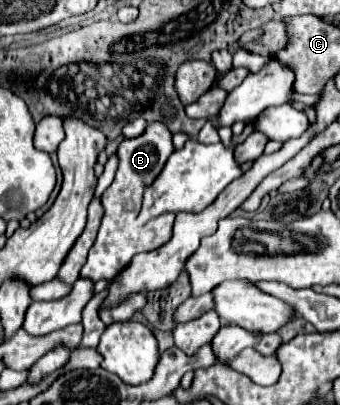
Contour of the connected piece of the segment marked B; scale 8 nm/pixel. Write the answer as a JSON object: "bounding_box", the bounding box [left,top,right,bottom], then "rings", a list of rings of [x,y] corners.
{"bounding_box":[79,123,175,283],"rings":[[[153,123],[137,139],[125,139],[119,143],[119,149],[117,149],[119,169],[117,169],[117,175],[115,175],[113,183],[109,185],[109,189],[101,195],[101,203],[105,207],[105,217],[101,221],[97,241],[89,251],[87,263],[83,265],[83,269],[79,273],[81,277],[91,279],[93,283],[97,283],[101,279],[113,279],[129,265],[131,257],[135,257],[137,253],[159,249],[161,245],[165,245],[171,239],[175,213],[163,213],[141,227],[135,227],[131,223],[139,215],[145,187],[155,181],[155,177],[161,173],[161,169],[165,167],[165,163],[173,151],[175,149],[171,143],[171,133],[163,123]]]}

